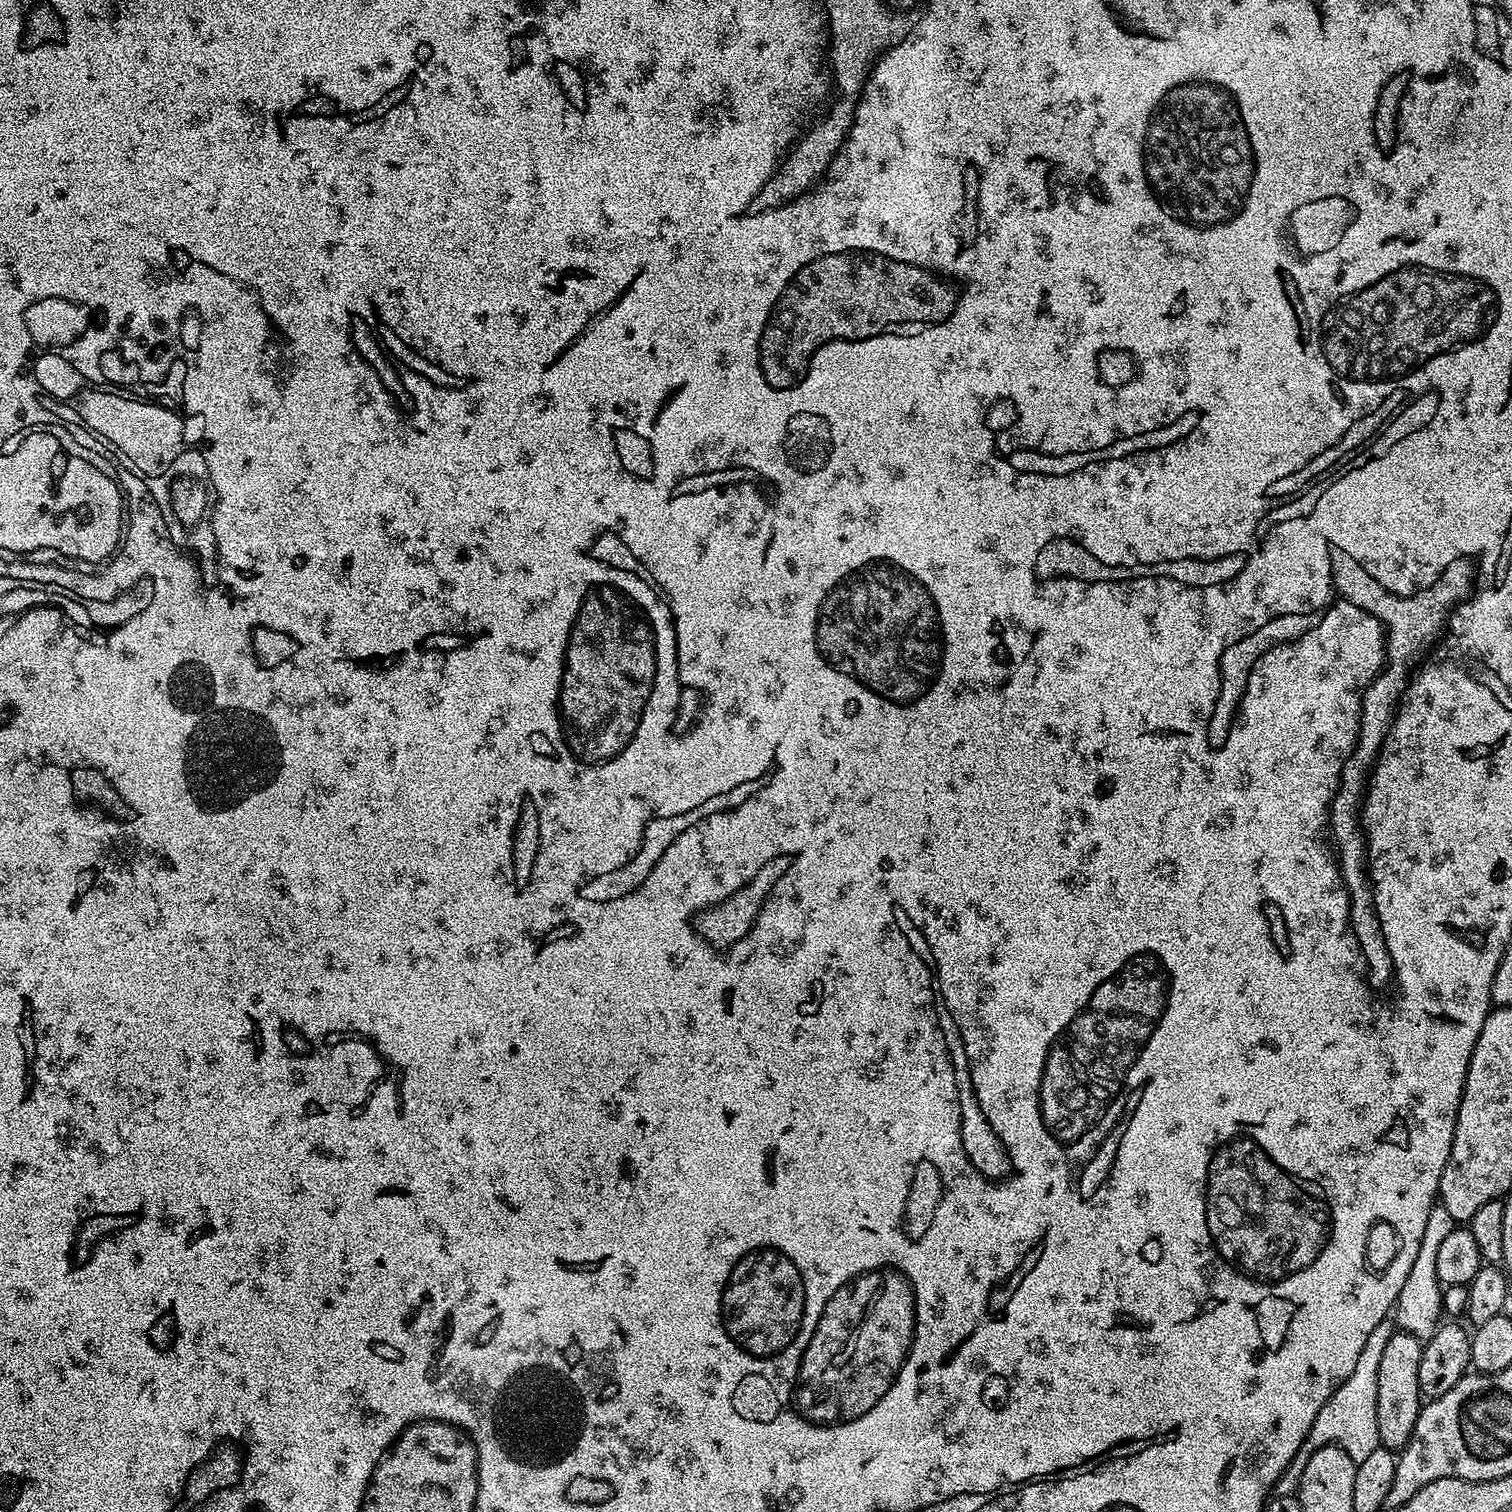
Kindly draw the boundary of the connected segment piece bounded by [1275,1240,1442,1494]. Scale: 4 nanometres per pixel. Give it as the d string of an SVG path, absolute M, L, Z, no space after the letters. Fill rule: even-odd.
M1428 1240L1428 1248L1424 1252L1418 1252L1418 1258L1414 1258L1414 1266L1410 1266L1410 1274L1406 1277L1406 1286L1402 1286L1396 1299L1394 1319L1383 1320L1378 1322L1378 1326L1374 1326L1370 1338L1366 1338L1366 1346L1362 1346L1362 1355L1358 1357L1358 1366L1354 1374L1350 1374L1350 1378L1346 1378L1346 1382L1342 1382L1342 1386L1334 1390L1326 1406L1318 1410L1314 1426L1310 1426L1302 1446L1298 1446L1298 1454L1288 1463L1287 1472L1280 1477L1275 1486L1277 1493L1292 1494L1299 1489L1302 1470L1310 1454L1314 1454L1314 1450L1322 1450L1322 1446L1333 1444L1346 1450L1346 1454L1350 1454L1350 1458L1357 1465L1365 1461L1370 1454L1374 1454L1376 1448L1381 1447L1378 1438L1378 1365L1386 1342L1390 1342L1392 1333L1397 1331L1398 1325L1405 1332L1413 1332L1423 1342L1434 1335L1441 1323L1442 1285L1438 1278L1438 1246L1442 1246L1442 1242L1434 1244L1432 1240ZM1395 1316L1400 1324L1395 1324Z

